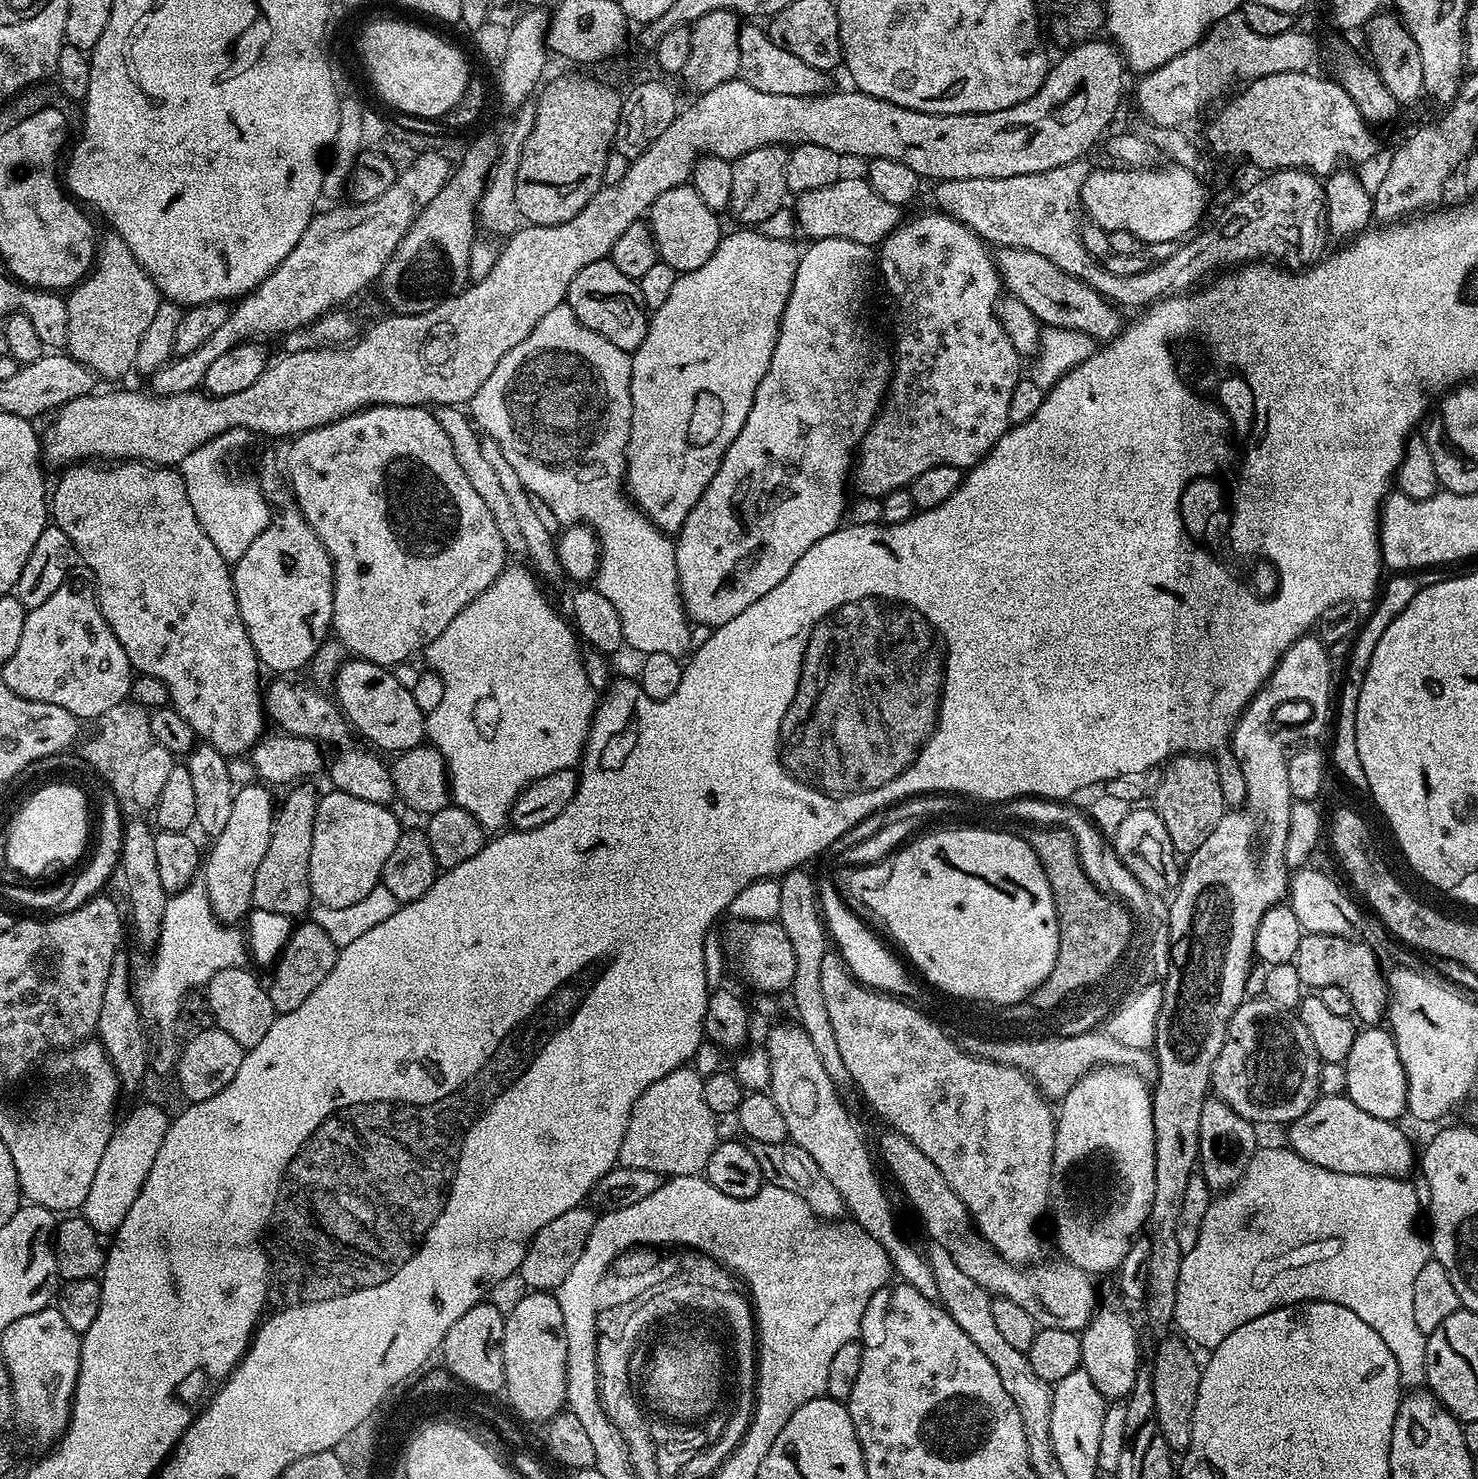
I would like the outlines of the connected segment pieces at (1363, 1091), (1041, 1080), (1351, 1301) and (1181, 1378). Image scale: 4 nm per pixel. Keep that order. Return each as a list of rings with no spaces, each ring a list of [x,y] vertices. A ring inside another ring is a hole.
[[[1364,1026],[1354,1038],[1354,1046],[1350,1046],[1350,1054],[1343,1062],[1346,1070],[1346,1095],[1354,1102],[1354,1106],[1366,1110],[1366,1114],[1374,1114],[1374,1118],[1399,1121],[1408,1111],[1408,1083],[1406,1070],[1402,1066],[1402,1058],[1398,1058],[1398,1046],[1391,1031],[1384,1026]]]
[[[1102,1030],[1102,1038],[1086,1038],[1086,1033],[1074,1037],[1057,1036],[1053,1044],[983,1043],[978,1047],[978,1052],[989,1060],[999,1064],[1009,1064],[1022,1070],[1052,1102],[1063,1098],[1090,1069],[1098,1068],[1102,1064],[1130,1068],[1145,1078],[1151,1077],[1156,1070],[1156,1061],[1151,1051],[1134,1050],[1134,1046],[1122,1046],[1122,1042],[1114,1042],[1114,1038],[1106,1038],[1106,1030]]]
[[[1287,1146],[1281,1148],[1261,1147],[1248,1164],[1244,1176],[1227,1192],[1217,1195],[1206,1210],[1206,1218],[1200,1227],[1198,1242],[1194,1250],[1185,1252],[1184,1261],[1178,1274],[1178,1290],[1174,1306],[1174,1324],[1180,1327],[1179,1335],[1191,1342],[1197,1349],[1211,1350],[1234,1334],[1238,1326],[1246,1326],[1254,1318],[1266,1314],[1275,1308],[1285,1308],[1288,1304],[1304,1304],[1308,1300],[1334,1302],[1338,1306],[1346,1306],[1346,1310],[1354,1310],[1366,1326],[1378,1330],[1378,1338],[1390,1346],[1390,1354],[1394,1354],[1394,1362],[1398,1362],[1400,1383],[1405,1389],[1416,1390],[1426,1381],[1426,1342],[1427,1335],[1418,1330],[1418,1322],[1414,1322],[1414,1282],[1422,1266],[1433,1259],[1431,1243],[1416,1229],[1416,1219],[1422,1216],[1422,1207],[1418,1202],[1413,1185],[1407,1179],[1394,1176],[1367,1176],[1366,1174],[1338,1174],[1334,1170],[1326,1170],[1322,1166],[1314,1166],[1314,1162],[1306,1162]]]
[[[1175,1339],[1164,1340],[1157,1346],[1156,1357],[1152,1360],[1150,1371],[1154,1388],[1158,1434],[1169,1444],[1173,1453],[1182,1454],[1190,1446],[1192,1419],[1194,1418],[1194,1406],[1198,1402],[1202,1364],[1201,1361],[1196,1361],[1195,1354],[1197,1353],[1183,1339]]]

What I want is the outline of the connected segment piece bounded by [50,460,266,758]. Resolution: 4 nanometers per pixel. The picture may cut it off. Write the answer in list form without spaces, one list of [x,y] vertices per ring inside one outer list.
[[[129,460],[127,462],[116,462],[111,466],[105,466],[100,462],[77,462],[71,466],[65,467],[61,472],[64,473],[61,474],[60,481],[56,484],[56,489],[54,489],[53,492],[51,489],[50,492],[51,523],[59,526],[66,534],[66,538],[72,540],[72,545],[76,548],[79,563],[83,565],[83,567],[91,570],[96,586],[96,599],[100,606],[100,613],[106,618],[110,630],[114,630],[118,642],[122,642],[122,650],[126,650],[126,658],[130,658],[133,669],[141,676],[153,676],[154,678],[158,678],[158,682],[162,682],[166,686],[170,707],[178,714],[182,714],[182,718],[186,718],[186,722],[190,722],[190,726],[196,731],[197,737],[199,737],[203,743],[214,746],[214,750],[218,750],[223,756],[229,758],[240,756],[243,752],[244,755],[251,753],[252,747],[260,741],[261,736],[265,735],[266,732],[266,728],[264,728],[264,724],[266,725],[266,709],[264,707],[262,684],[260,688],[260,672],[262,673],[262,665],[260,659],[256,656],[254,646],[250,642],[250,634],[246,634],[246,626],[242,622],[242,614],[238,614],[238,602],[234,594],[234,586],[232,585],[232,568],[230,567],[229,561],[224,560],[222,554],[218,554],[218,550],[214,547],[214,542],[210,542],[210,538],[206,538],[206,530],[202,530],[202,526],[198,526],[198,518],[194,518],[194,506],[190,506],[190,498],[186,498],[186,486],[182,482],[179,471],[172,466],[157,466],[154,464],[145,464],[143,460]]]

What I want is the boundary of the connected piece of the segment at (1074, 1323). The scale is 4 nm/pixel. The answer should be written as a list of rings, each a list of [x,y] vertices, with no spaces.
[[[884,1130],[876,1144],[874,1140],[874,1152],[879,1163],[888,1167],[889,1174],[896,1179],[913,1210],[920,1215],[920,1224],[928,1231],[927,1239],[942,1246],[942,1250],[946,1250],[946,1254],[950,1254],[950,1258],[954,1258],[954,1263],[962,1269],[962,1274],[974,1278],[974,1282],[978,1282],[989,1296],[1016,1302],[1022,1310],[1026,1310],[1026,1314],[1036,1319],[1040,1328],[1079,1333],[1091,1322],[1098,1299],[1089,1273],[1067,1262],[1036,1262],[1031,1266],[1021,1266],[999,1256],[976,1231],[968,1207],[958,1194],[954,1194],[950,1182],[942,1178],[942,1170],[938,1170],[938,1166],[934,1166],[934,1162],[930,1162],[930,1158],[926,1158],[926,1154],[922,1154],[922,1150],[918,1150],[918,1146],[914,1146],[914,1142],[901,1132]]]

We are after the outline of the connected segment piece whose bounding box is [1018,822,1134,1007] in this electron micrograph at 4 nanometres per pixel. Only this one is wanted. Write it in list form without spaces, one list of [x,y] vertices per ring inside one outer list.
[[[1028,822],[1019,826],[1021,828],[1018,828],[1018,835],[1032,847],[1038,862],[1042,862],[1046,882],[1050,882],[1052,897],[1060,907],[1059,963],[1056,964],[1051,980],[1036,993],[1036,1004],[1047,1007],[1056,1004],[1064,992],[1072,991],[1072,988],[1079,984],[1087,984],[1089,980],[1095,980],[1112,964],[1123,945],[1133,943],[1134,916],[1119,899],[1113,898],[1094,882],[1090,882],[1086,870],[1082,870],[1074,834],[1070,834],[1068,828],[1033,826]]]

